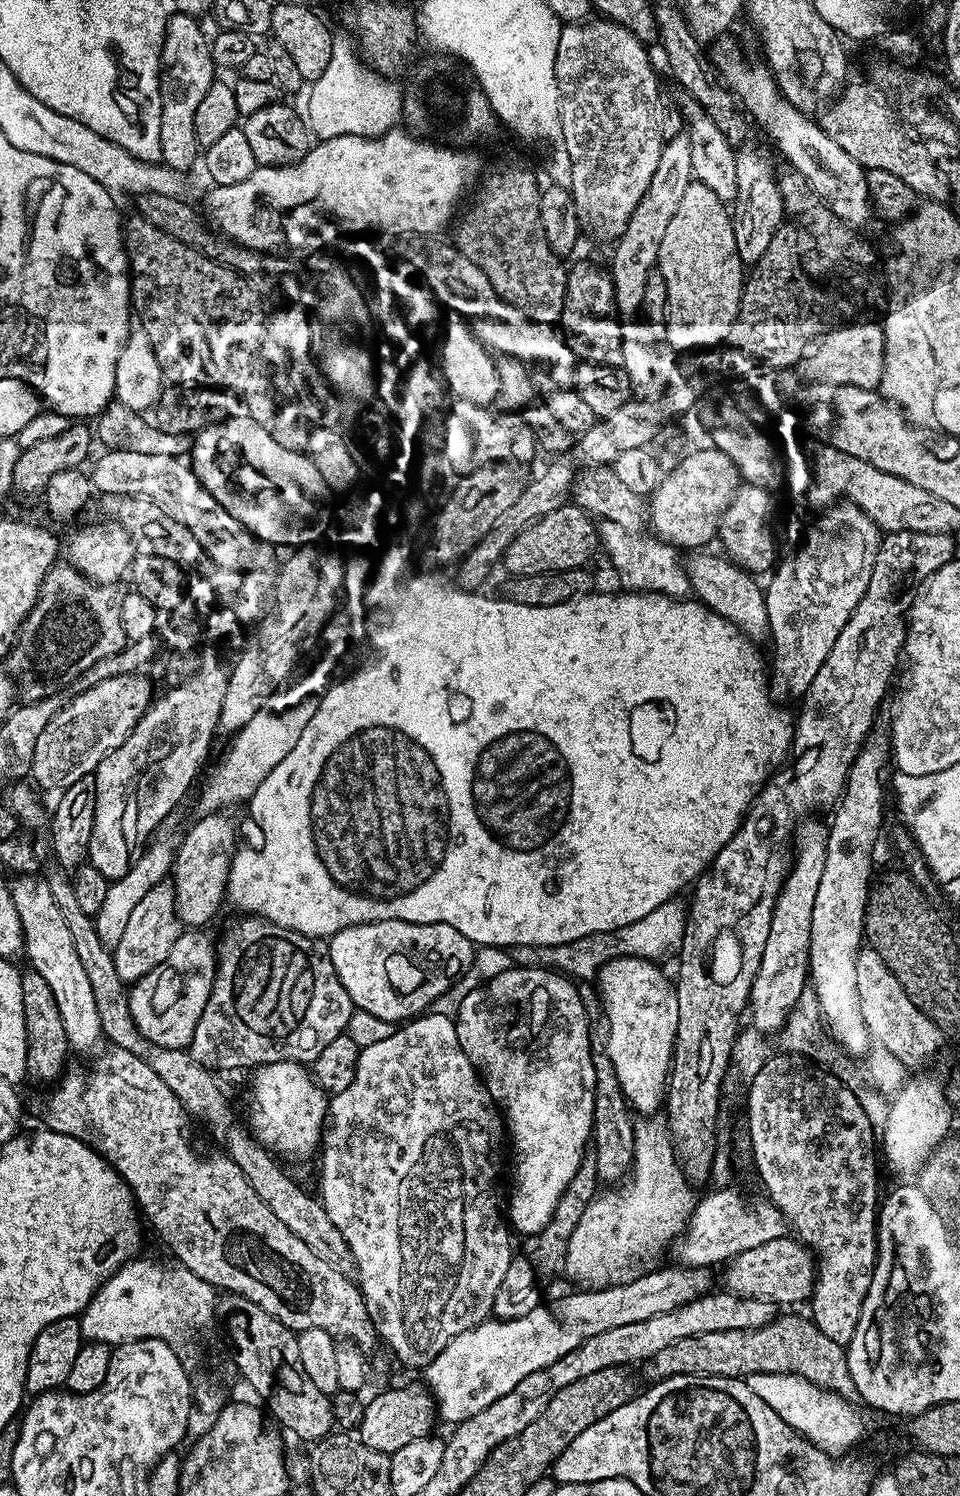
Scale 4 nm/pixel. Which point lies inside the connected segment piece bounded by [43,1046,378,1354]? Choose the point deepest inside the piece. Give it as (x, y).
(209, 1216)

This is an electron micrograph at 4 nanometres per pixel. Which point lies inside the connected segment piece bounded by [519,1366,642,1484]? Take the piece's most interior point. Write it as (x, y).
(582, 1403)

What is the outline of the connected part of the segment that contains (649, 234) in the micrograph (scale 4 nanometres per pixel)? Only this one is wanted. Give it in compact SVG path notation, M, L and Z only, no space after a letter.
M680 134L665 143L658 158L658 170L654 170L654 178L650 178L650 186L646 194L642 194L642 202L634 206L634 214L630 214L626 221L626 230L622 230L622 234L614 240L616 249L612 252L610 275L616 295L614 308L621 317L632 316L635 312L637 315L643 309L642 294L646 290L646 278L657 267L666 226L670 226L670 218L674 218L674 210L678 210L678 202L682 202L682 194L686 194L686 186L693 180L690 142L687 135Z

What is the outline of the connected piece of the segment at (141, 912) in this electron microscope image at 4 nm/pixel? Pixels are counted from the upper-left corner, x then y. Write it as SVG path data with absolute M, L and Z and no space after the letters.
M158 883L148 891L146 898L142 898L142 902L138 902L138 906L134 906L130 919L126 921L122 938L118 938L118 942L111 949L118 978L123 982L135 982L153 972L158 965L164 963L174 942L181 935L182 925L176 917L176 891L171 883Z

